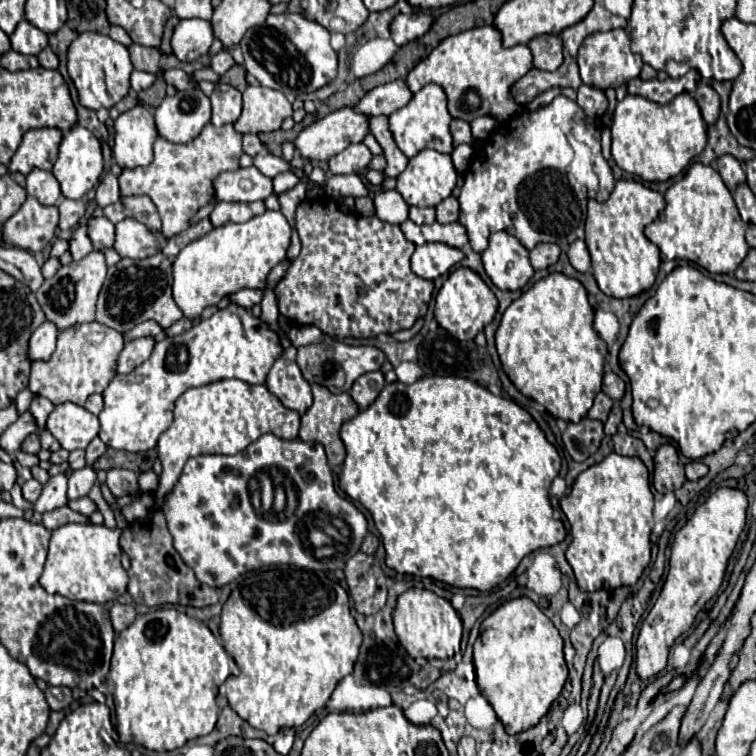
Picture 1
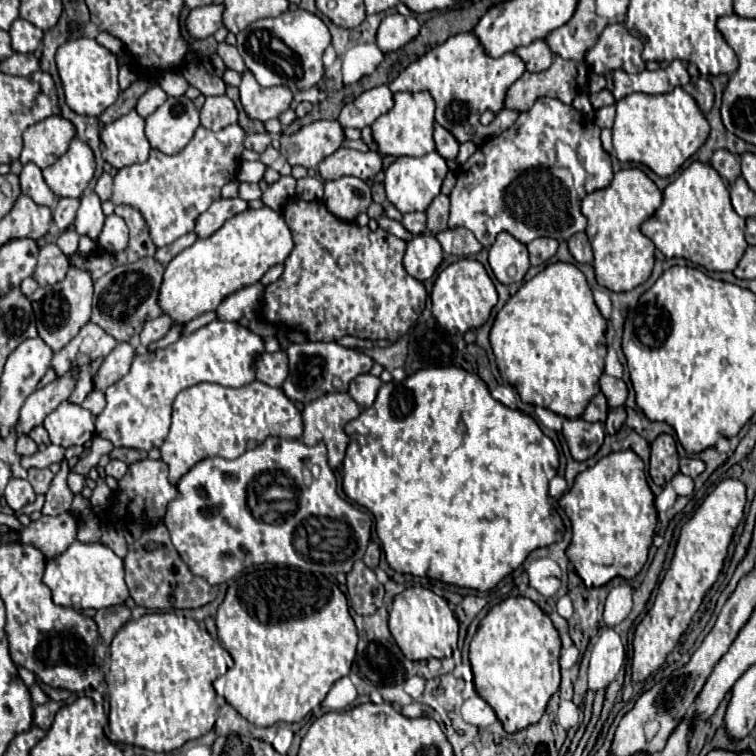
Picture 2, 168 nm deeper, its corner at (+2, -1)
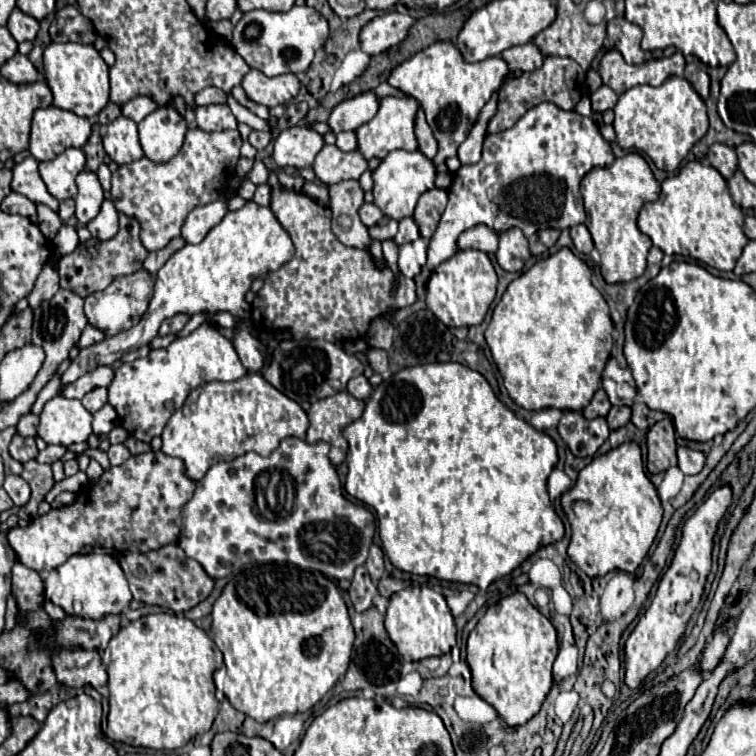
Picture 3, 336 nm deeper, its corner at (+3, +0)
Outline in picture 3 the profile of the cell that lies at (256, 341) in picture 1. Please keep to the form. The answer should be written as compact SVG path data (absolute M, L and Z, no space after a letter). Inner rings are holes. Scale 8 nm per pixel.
M205 322L187 338L173 340L169 348L151 350L145 358L139 358L131 364L121 364L109 386L109 404L117 410L121 426L125 426L131 436L151 442L153 436L163 432L167 420L177 408L183 406L191 390L211 380L233 382L245 374L247 370L241 366L233 344L221 336L215 326Z

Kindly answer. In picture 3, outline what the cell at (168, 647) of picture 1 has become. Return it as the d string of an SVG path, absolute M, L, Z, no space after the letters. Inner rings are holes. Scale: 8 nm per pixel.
M161 612L129 622L111 638L101 659L109 672L109 740L173 750L211 728L219 708L213 672L223 666L223 655L189 618Z

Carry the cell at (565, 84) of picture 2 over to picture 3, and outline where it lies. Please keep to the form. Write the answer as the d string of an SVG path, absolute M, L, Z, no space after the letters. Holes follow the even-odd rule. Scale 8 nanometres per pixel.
M547 56L543 60L543 66L535 72L525 72L521 78L513 78L505 82L499 88L499 100L497 100L497 112L487 122L487 134L497 134L507 128L511 128L529 108L537 106L539 102L553 102L561 110L575 110L575 104L581 100L581 86L577 82L579 64L571 58L561 56Z

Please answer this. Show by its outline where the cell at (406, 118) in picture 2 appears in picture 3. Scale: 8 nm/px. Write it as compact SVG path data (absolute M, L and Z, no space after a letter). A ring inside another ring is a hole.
M387 96L379 100L379 110L373 120L365 122L355 130L357 136L357 150L363 154L365 160L371 158L385 158L393 150L417 150L417 140L415 140L415 112L419 108L419 102L415 98L395 98Z

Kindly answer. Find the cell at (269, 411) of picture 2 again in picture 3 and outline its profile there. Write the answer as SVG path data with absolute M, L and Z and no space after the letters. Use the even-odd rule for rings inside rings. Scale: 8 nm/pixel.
M249 372L235 382L207 382L195 388L171 420L167 422L161 438L163 452L177 456L185 462L187 474L201 480L213 460L233 460L245 452L259 452L269 456L283 438L305 438L309 428L303 408L273 388L261 374Z

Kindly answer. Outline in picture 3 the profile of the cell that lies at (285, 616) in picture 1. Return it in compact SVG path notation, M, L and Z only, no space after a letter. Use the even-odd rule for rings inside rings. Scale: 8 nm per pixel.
M265 564L243 570L227 582L213 604L211 616L213 642L223 654L229 676L225 682L225 696L237 710L257 718L257 722L311 710L347 672L355 640L353 624L337 586L321 572L301 570L293 564Z

